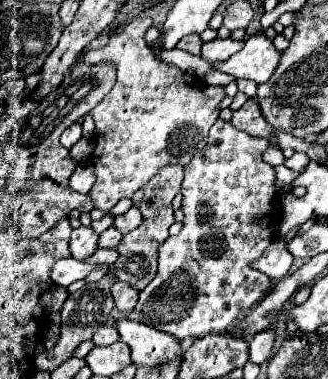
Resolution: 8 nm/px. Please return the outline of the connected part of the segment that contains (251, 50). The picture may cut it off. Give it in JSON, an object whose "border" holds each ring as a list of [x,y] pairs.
{"border":[[[256,32],[246,38],[246,44],[240,52],[224,62],[214,62],[212,68],[224,74],[234,76],[236,80],[254,80],[256,84],[266,82],[276,70],[276,62],[280,60],[280,52],[274,48],[272,40],[264,36],[264,32]]]}

